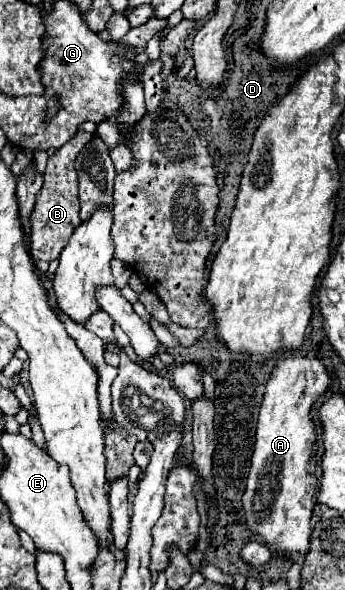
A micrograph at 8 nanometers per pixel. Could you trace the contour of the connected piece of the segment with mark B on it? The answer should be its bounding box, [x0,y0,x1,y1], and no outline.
[31,131,91,259]

